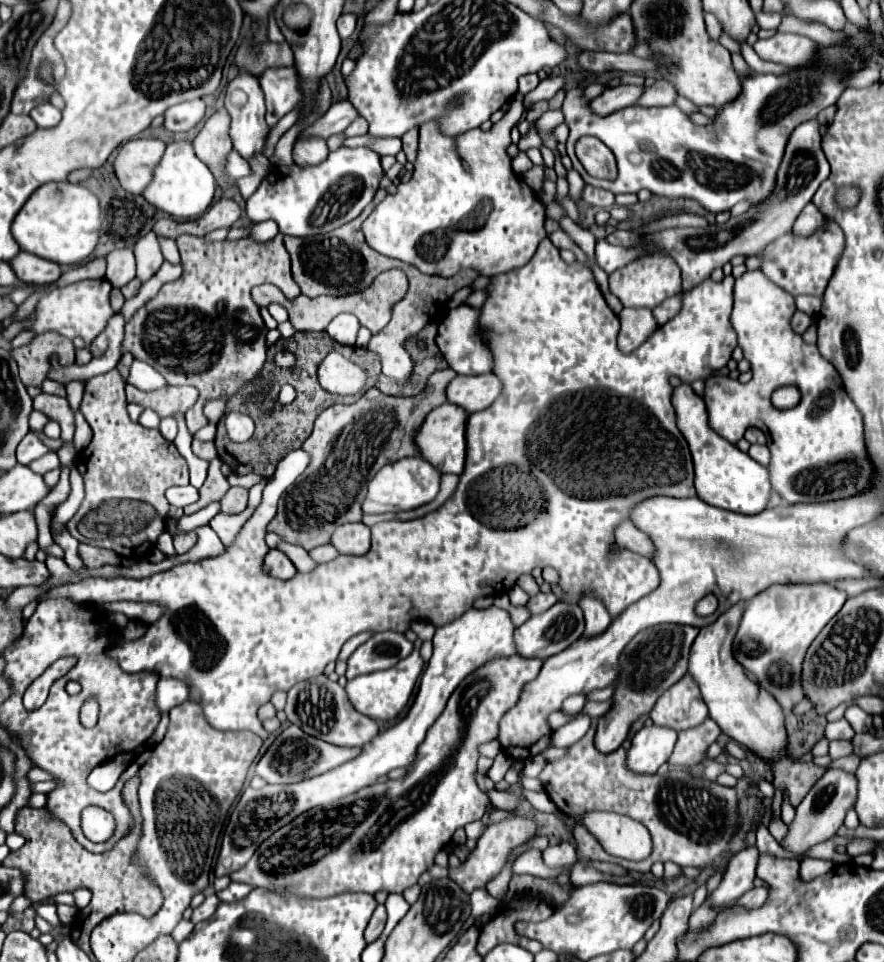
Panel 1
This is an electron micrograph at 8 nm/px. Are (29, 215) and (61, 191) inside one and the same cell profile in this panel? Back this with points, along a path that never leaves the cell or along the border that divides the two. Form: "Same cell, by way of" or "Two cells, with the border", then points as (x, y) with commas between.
Same cell, by way of (45, 206)

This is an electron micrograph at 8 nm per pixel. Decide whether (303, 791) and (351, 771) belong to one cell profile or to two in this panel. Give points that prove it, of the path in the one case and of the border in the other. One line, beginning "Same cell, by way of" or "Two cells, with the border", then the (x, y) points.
Same cell, by way of (327, 789)

